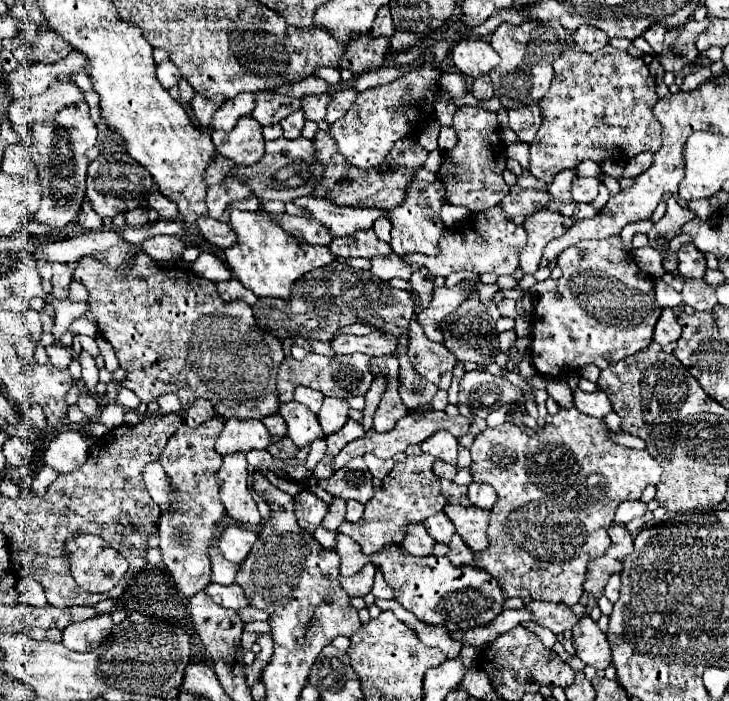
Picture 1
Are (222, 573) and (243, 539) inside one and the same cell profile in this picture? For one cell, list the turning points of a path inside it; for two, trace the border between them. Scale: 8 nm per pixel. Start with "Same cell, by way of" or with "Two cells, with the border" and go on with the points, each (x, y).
Two cells, with the border (216, 545), (221, 549), (222, 555), (225, 556), (227, 560), (230, 560), (231, 562), (234, 562), (235, 564), (239, 565)

